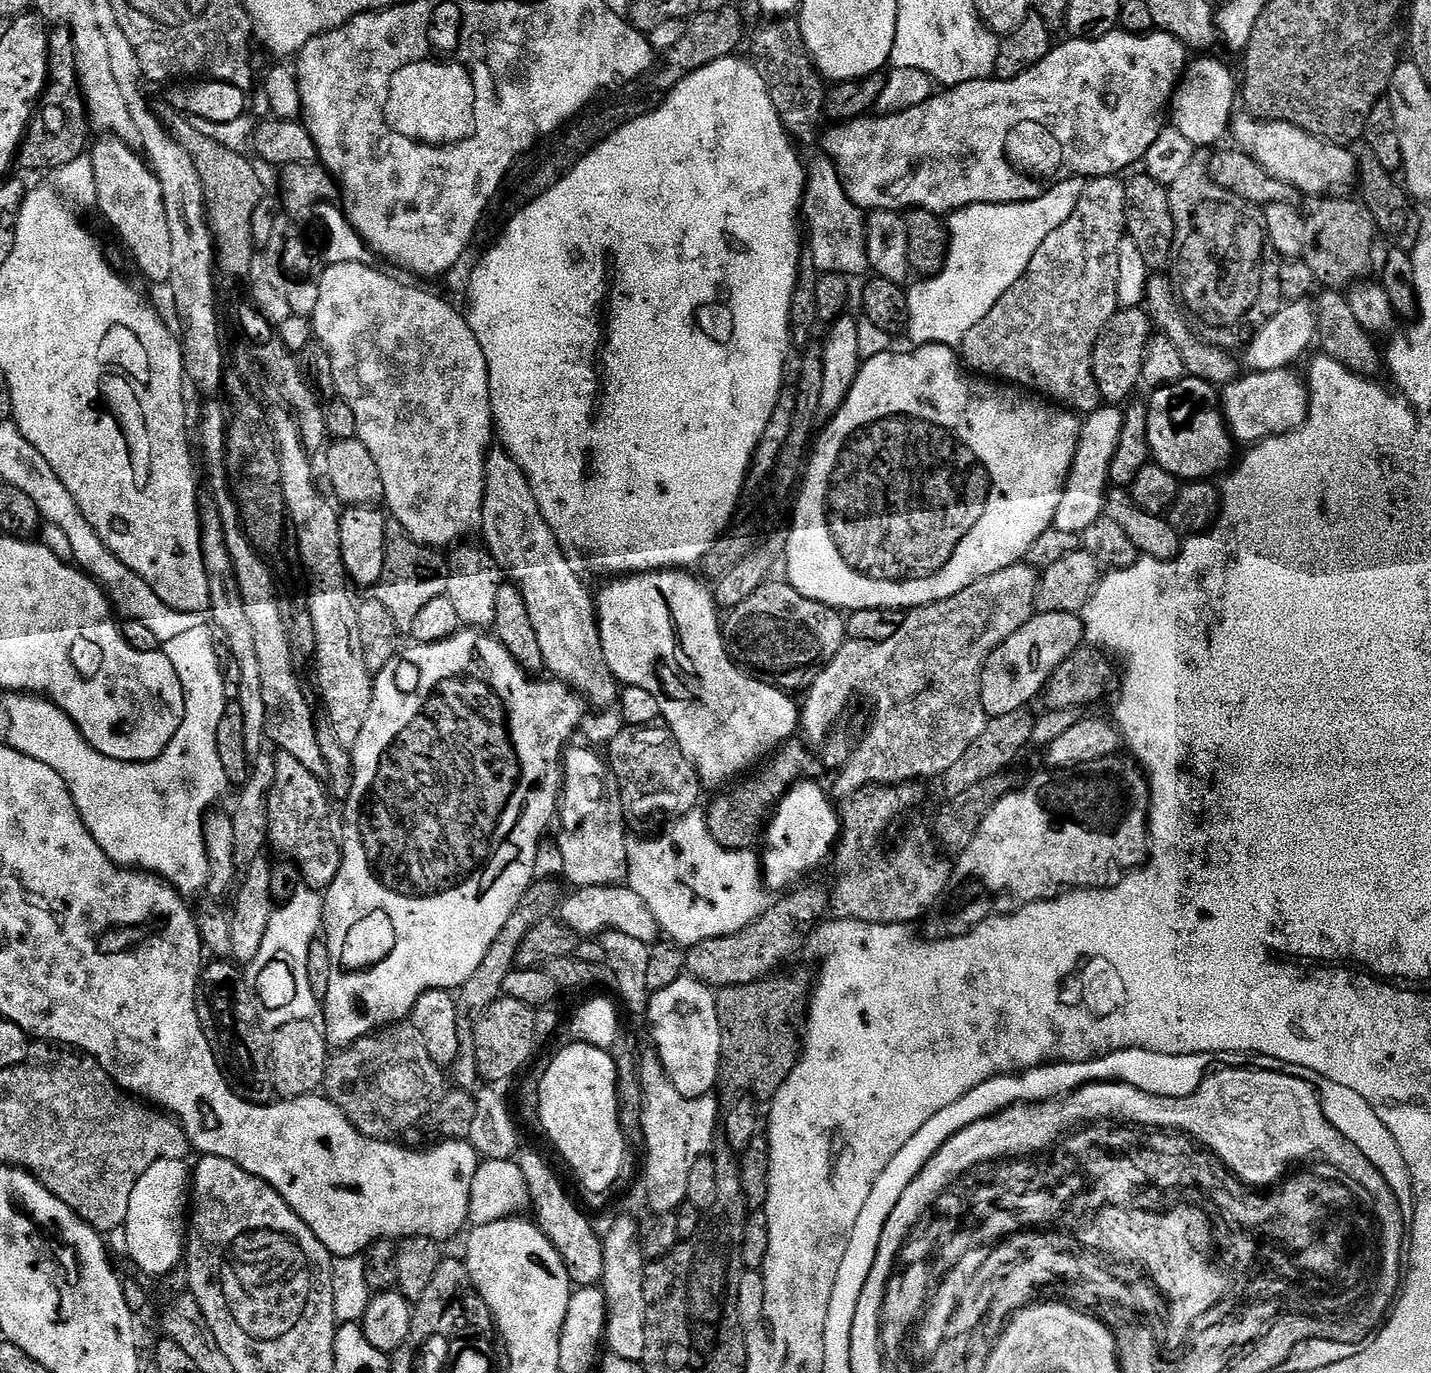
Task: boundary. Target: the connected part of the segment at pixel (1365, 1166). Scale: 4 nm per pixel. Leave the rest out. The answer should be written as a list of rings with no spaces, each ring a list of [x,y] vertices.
[[[1251,1067],[1216,1070],[1198,1091],[1189,1096],[1159,1096],[1124,1080],[1093,1082],[1092,1092],[1088,1092],[1085,1085],[1081,1089],[1084,1096],[1088,1096],[1088,1108],[1092,1108],[1094,1114],[1117,1110],[1131,1120],[1148,1120],[1153,1124],[1180,1124],[1180,1127],[1192,1128],[1192,1132],[1204,1136],[1208,1144],[1220,1148],[1228,1163],[1237,1167],[1238,1172],[1245,1172],[1248,1180],[1276,1180],[1276,1176],[1284,1172],[1288,1160],[1308,1156],[1311,1152],[1324,1152],[1324,1156],[1332,1156],[1332,1160],[1337,1160],[1344,1168],[1351,1170],[1374,1195],[1384,1194],[1384,1188],[1388,1185],[1383,1174],[1324,1117],[1324,1106],[1315,1087],[1308,1081],[1299,1080],[1297,1076],[1288,1076],[1285,1072],[1265,1072]]]

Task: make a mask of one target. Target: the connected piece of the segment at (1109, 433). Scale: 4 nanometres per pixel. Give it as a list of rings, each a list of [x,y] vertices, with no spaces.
[[[1105,405],[1089,413],[1082,426],[1075,462],[1064,485],[1062,502],[1058,513],[1058,528],[1064,534],[1078,534],[1093,529],[1098,517],[1104,514],[1106,488],[1110,486],[1111,462],[1117,454],[1117,446],[1124,428],[1125,413],[1121,407]]]

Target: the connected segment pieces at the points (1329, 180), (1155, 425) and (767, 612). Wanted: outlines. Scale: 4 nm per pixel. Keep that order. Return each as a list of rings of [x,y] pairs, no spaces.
[[[1241,114],[1233,115],[1232,122],[1230,125],[1230,136],[1231,139],[1236,139],[1234,141],[1235,147],[1239,149],[1241,152],[1250,153],[1261,165],[1263,165],[1264,169],[1269,172],[1270,175],[1278,177],[1282,182],[1286,182],[1287,184],[1292,184],[1297,188],[1301,193],[1304,192],[1328,192],[1324,194],[1332,194],[1335,188],[1348,188],[1352,183],[1358,180],[1358,156],[1354,151],[1347,152],[1345,145],[1340,142],[1333,142],[1330,140],[1325,140],[1322,136],[1315,136],[1313,132],[1307,132],[1306,130],[1302,130],[1298,126],[1294,126],[1290,122],[1278,122],[1277,120],[1257,120],[1255,116],[1251,114],[1243,114],[1244,116],[1240,116]]]
[[[1185,376],[1177,382],[1159,387],[1153,392],[1155,393],[1146,411],[1149,414],[1148,445],[1155,463],[1182,482],[1208,480],[1220,471],[1220,473],[1227,471],[1233,463],[1232,454],[1236,450],[1236,446],[1227,420],[1224,419],[1219,389],[1208,380]]]
[[[767,582],[761,585],[741,605],[727,613],[726,636],[730,641],[730,648],[735,659],[749,673],[765,680],[766,674],[770,672],[768,668],[776,668],[776,670],[772,670],[772,685],[782,690],[782,668],[784,668],[783,691],[796,694],[796,691],[806,690],[806,670],[804,668],[825,668],[840,653],[845,640],[849,639],[849,634],[845,617],[837,609],[798,594],[798,590],[794,590],[792,584],[774,583]]]

